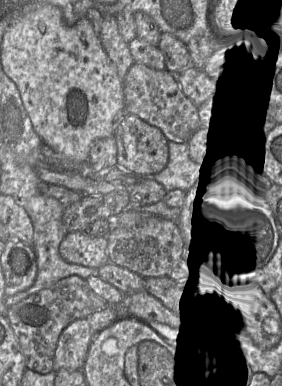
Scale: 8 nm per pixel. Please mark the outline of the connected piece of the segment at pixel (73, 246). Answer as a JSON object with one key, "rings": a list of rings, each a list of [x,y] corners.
{"rings":[[[87,232],[67,233],[59,247],[60,256],[68,263],[94,269],[109,262],[106,237],[94,237]]]}

